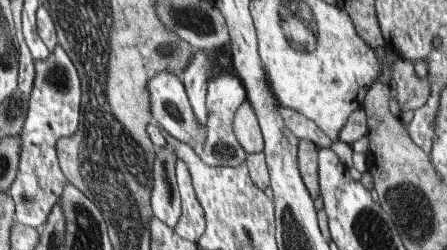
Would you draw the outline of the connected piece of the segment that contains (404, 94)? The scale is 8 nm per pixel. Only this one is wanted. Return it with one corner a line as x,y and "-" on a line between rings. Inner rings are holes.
398,58
394,63
394,80
396,81
396,102
402,112
416,110
424,105
430,95
428,76
418,78
414,69
415,62

